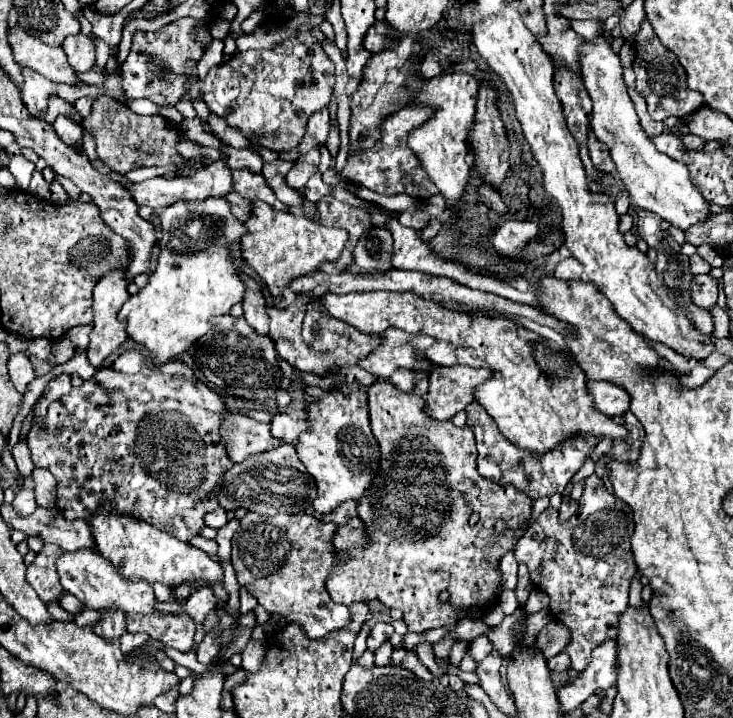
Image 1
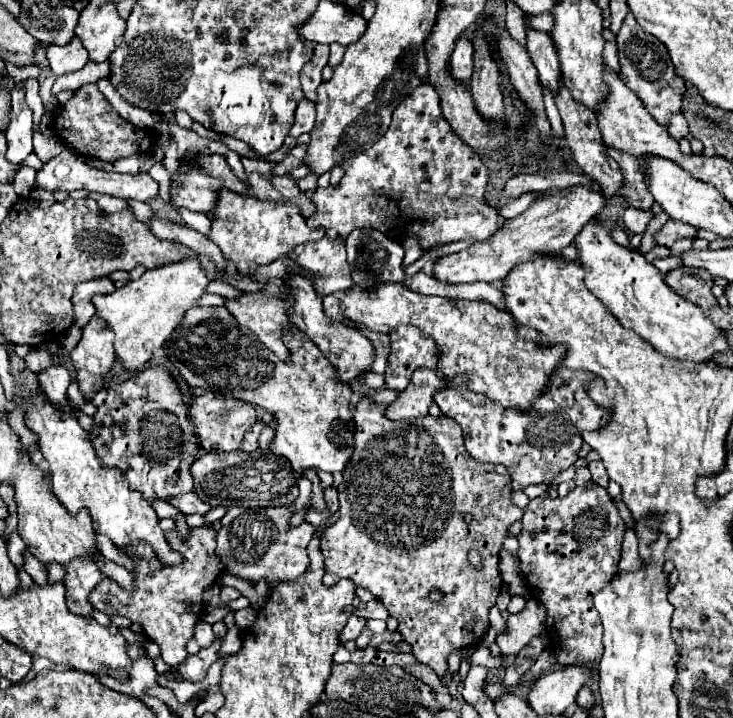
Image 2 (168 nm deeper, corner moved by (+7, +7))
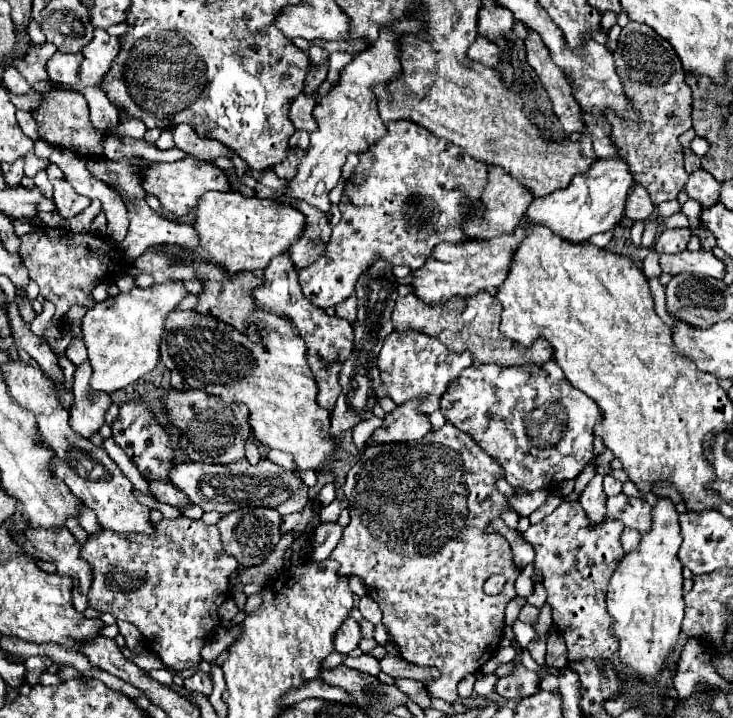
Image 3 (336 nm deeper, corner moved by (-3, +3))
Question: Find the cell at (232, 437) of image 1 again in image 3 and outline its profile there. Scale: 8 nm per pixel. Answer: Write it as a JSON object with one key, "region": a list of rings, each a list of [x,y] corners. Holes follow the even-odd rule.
{"region":[[[184,384],[184,388],[174,388],[162,396],[162,404],[174,428],[180,432],[180,448],[194,462],[206,464],[230,464],[244,458],[244,444],[250,438],[248,408],[244,404],[226,404],[222,398],[214,398],[204,390],[194,390]]]}

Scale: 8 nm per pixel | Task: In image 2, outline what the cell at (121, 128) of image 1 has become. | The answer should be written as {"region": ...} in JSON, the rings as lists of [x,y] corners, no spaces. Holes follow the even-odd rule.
{"region":[[[86,84],[74,92],[74,98],[60,106],[56,120],[54,120],[56,134],[64,144],[74,148],[82,156],[92,156],[102,162],[116,162],[124,156],[138,156],[150,152],[156,142],[158,134],[154,130],[140,130],[128,120],[124,120],[112,104],[104,98],[104,94],[96,88],[96,84]]]}

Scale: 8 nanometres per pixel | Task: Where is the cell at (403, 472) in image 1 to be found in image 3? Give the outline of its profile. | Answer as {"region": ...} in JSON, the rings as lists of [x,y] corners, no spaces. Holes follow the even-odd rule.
{"region":[[[450,422],[444,424],[442,430],[438,432],[430,432],[426,434],[426,438],[418,440],[418,442],[408,442],[408,444],[372,444],[366,446],[366,450],[362,452],[362,456],[358,458],[358,464],[352,466],[352,470],[346,476],[346,484],[344,484],[344,496],[348,502],[348,510],[350,510],[350,524],[346,526],[338,546],[334,548],[334,552],[330,554],[330,558],[334,558],[340,564],[340,576],[352,576],[358,574],[364,580],[366,592],[370,598],[374,598],[380,604],[380,610],[384,612],[382,624],[386,626],[386,632],[390,636],[390,640],[398,646],[400,650],[400,658],[404,658],[410,664],[416,666],[424,666],[424,668],[438,668],[440,676],[434,680],[426,682],[426,692],[430,698],[440,698],[444,702],[456,702],[458,700],[458,692],[456,686],[462,678],[466,678],[468,674],[474,674],[476,670],[482,668],[484,662],[488,662],[496,652],[498,652],[498,642],[502,638],[502,628],[504,628],[504,608],[506,604],[516,598],[516,590],[514,590],[514,582],[516,578],[522,574],[522,568],[518,568],[512,560],[512,550],[510,544],[504,536],[498,534],[484,534],[482,530],[486,528],[486,524],[490,522],[490,518],[500,516],[500,512],[504,508],[508,508],[506,504],[506,496],[500,494],[496,490],[496,480],[502,478],[504,472],[500,468],[498,462],[494,462],[494,458],[482,454],[482,450],[478,450],[476,442],[472,442],[468,438],[468,434],[460,432],[458,428],[454,428]],[[492,574],[502,574],[506,578],[506,586],[504,586],[504,596],[486,596],[482,586],[488,580],[488,576]]]}

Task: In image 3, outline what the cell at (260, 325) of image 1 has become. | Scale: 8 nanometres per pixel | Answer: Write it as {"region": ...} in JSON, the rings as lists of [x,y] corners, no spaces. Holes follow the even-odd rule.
{"region":[[[122,196],[122,202],[128,208],[130,228],[128,228],[128,236],[124,238],[124,242],[120,242],[118,250],[122,250],[126,258],[134,260],[146,250],[146,246],[158,246],[158,244],[198,248],[198,234],[192,226],[162,218],[146,204],[144,198],[132,200]]]}

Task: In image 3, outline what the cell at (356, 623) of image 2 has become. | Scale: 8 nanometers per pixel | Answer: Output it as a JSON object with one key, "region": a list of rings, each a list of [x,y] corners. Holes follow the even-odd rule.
{"region":[[[346,618],[346,622],[342,622],[338,628],[338,634],[334,634],[334,648],[340,654],[350,654],[358,646],[360,638],[362,634],[358,622],[354,618]]]}

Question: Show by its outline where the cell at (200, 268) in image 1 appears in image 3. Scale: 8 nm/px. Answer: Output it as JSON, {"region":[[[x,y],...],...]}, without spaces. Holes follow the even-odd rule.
{"region":[[[182,282],[154,284],[152,288],[132,288],[128,294],[106,298],[90,308],[82,318],[82,338],[92,366],[90,388],[96,392],[112,394],[156,368],[160,360],[160,338],[164,334],[166,316],[176,310],[176,304],[186,296]]]}

